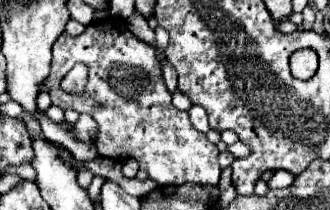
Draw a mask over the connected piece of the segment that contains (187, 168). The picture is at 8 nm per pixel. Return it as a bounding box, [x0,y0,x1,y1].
[46,16,220,186]

